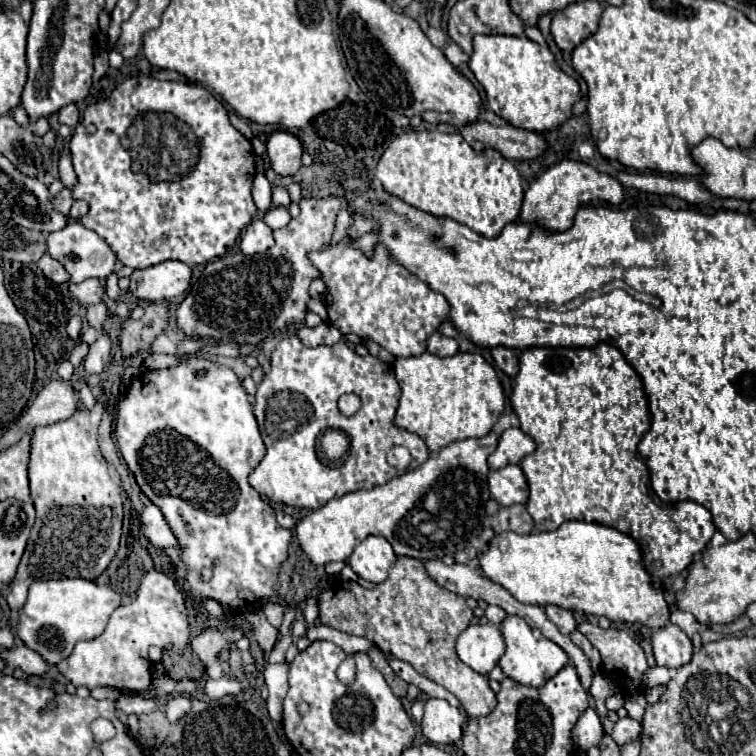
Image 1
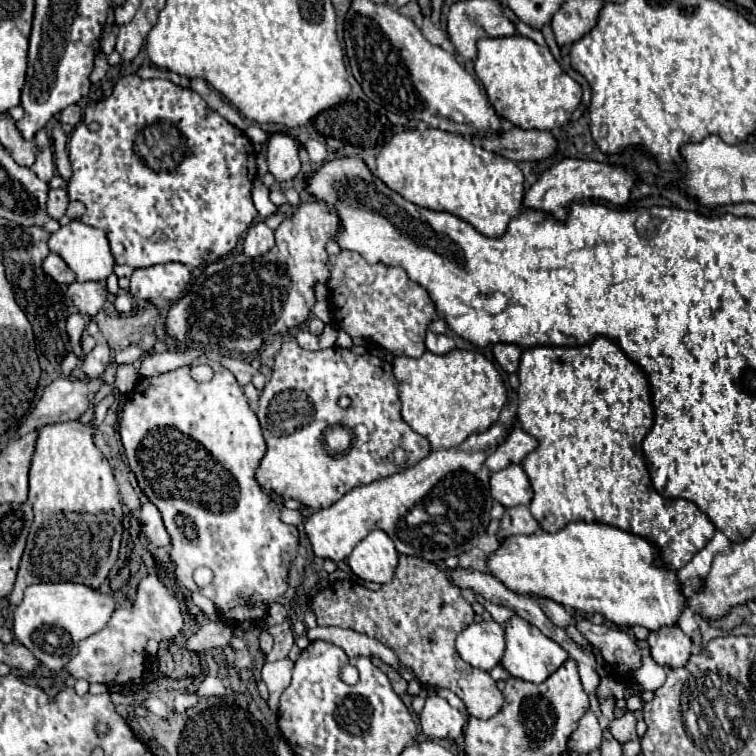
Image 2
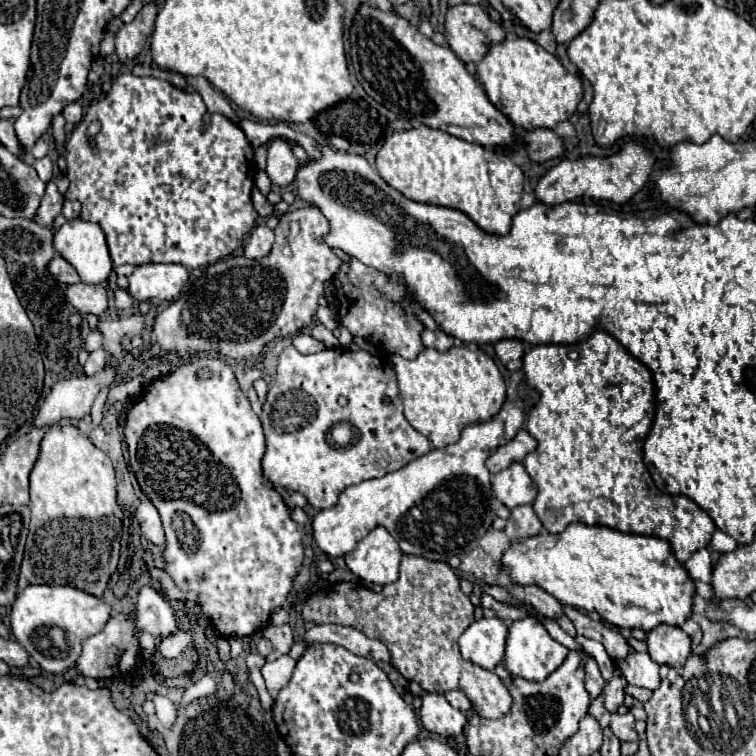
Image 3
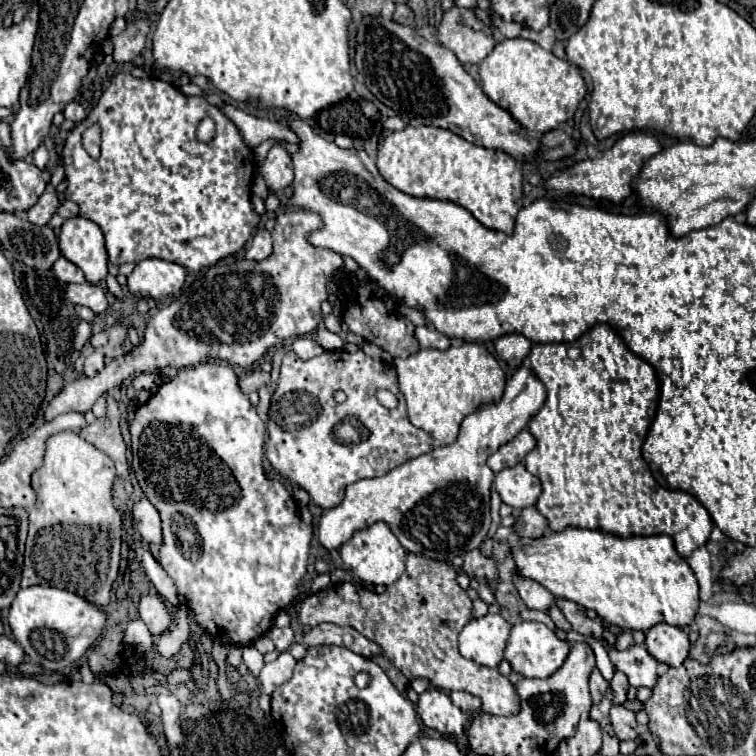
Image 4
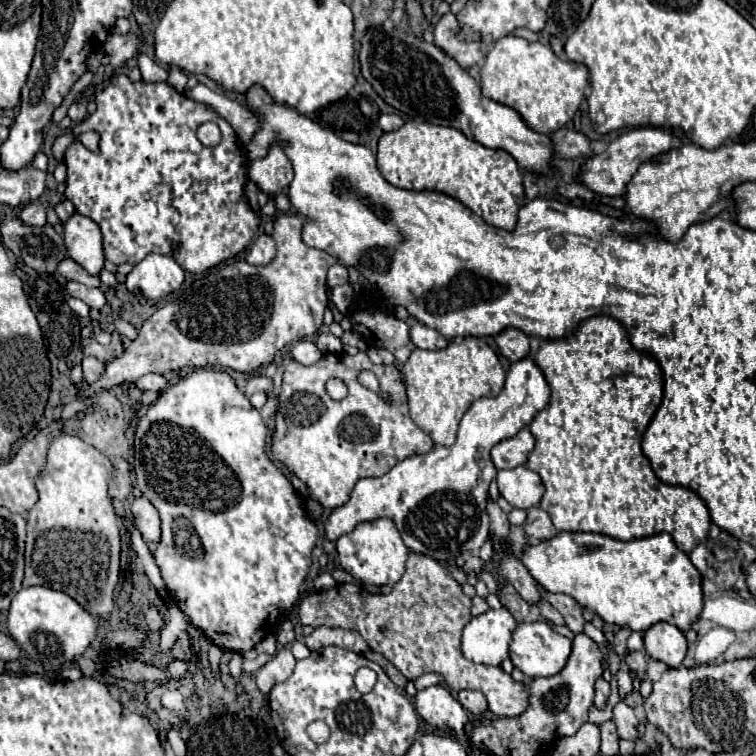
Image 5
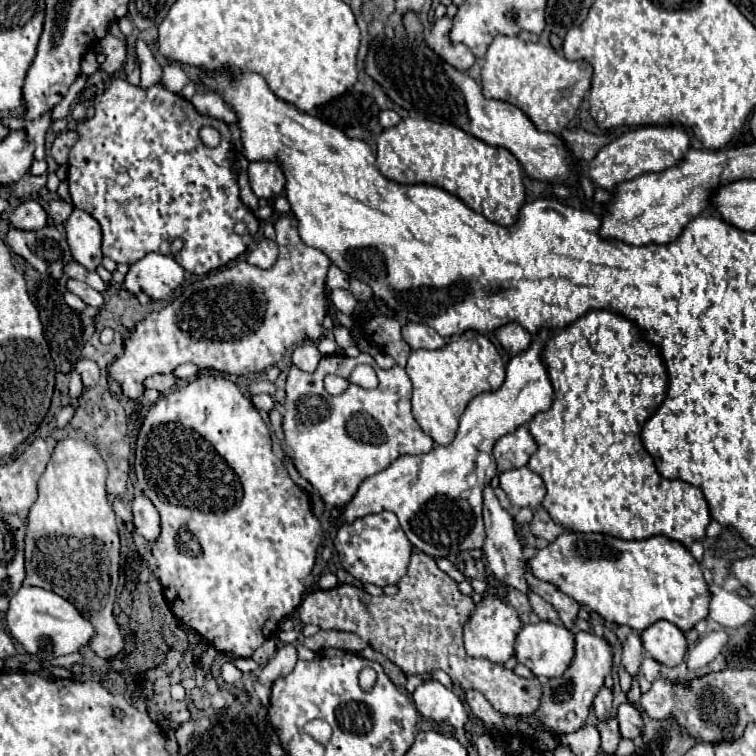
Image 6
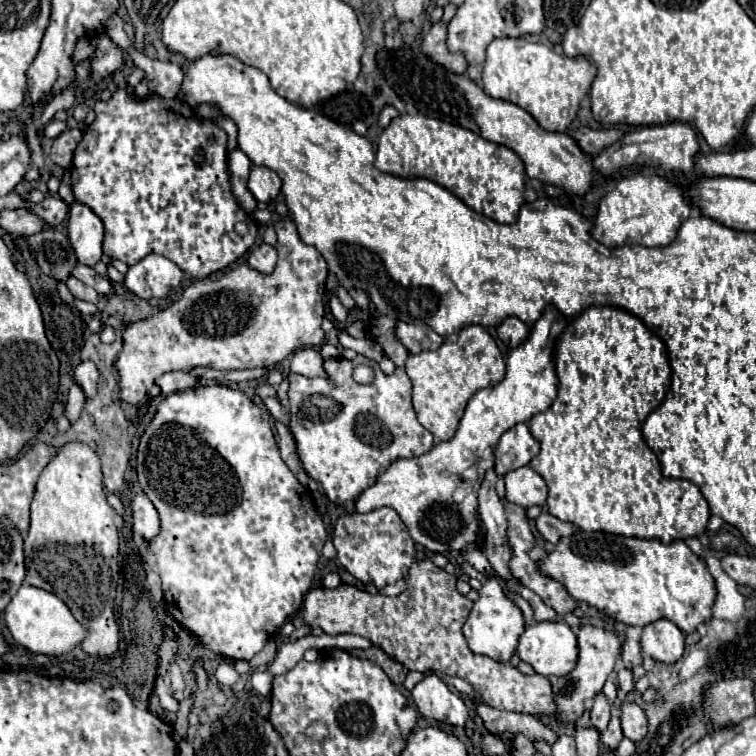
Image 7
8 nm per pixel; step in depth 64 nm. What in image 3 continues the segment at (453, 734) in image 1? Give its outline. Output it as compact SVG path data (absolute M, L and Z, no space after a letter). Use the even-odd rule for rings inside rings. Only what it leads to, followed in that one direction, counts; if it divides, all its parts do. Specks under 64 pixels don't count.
M426 692L422 696L422 706L418 710L420 720L428 732L436 732L446 738L454 738L464 732L468 716L452 708L444 694Z

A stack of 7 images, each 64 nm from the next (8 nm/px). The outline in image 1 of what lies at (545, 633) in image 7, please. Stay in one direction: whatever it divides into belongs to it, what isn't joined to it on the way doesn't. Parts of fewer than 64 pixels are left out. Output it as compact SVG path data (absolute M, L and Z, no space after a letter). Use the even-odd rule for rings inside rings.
M506 616L500 630L502 630L502 636L506 642L506 652L498 664L508 678L512 678L524 686L540 688L542 684L546 684L546 680L550 680L554 674L558 674L558 670L562 670L568 664L566 652L558 644L548 640L540 630L530 628L520 616Z

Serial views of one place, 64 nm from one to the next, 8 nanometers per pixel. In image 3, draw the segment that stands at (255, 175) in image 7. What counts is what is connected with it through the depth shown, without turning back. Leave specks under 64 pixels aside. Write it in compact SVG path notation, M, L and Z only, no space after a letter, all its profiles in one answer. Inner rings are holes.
M276 138L270 142L268 148L268 166L266 166L266 174L272 180L274 186L288 186L298 170L298 160L292 154L292 146L290 142Z

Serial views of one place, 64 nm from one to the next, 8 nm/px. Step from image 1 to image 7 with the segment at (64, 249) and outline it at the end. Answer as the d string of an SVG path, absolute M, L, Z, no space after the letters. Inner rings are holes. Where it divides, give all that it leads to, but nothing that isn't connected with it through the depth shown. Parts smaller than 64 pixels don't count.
M74 202L68 218L68 238L76 252L78 262L86 266L94 266L102 256L102 240L104 240L104 224L92 208L86 204Z

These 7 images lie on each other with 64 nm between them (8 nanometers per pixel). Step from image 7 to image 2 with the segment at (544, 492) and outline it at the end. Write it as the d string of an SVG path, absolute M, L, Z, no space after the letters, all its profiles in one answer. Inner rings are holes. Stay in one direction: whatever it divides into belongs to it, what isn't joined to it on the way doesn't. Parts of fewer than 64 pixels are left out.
M510 464L508 468L494 472L490 476L490 492L492 498L496 498L506 508L530 504L532 500L532 488L520 464Z

